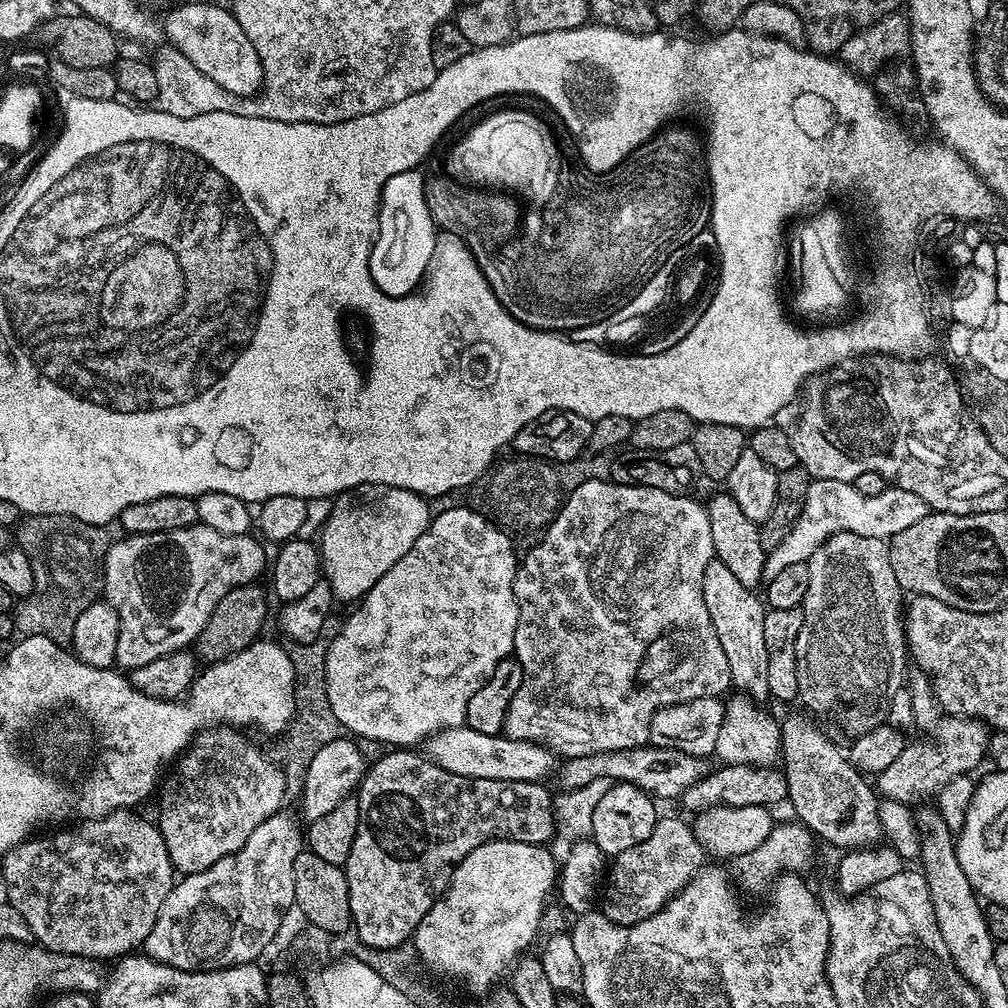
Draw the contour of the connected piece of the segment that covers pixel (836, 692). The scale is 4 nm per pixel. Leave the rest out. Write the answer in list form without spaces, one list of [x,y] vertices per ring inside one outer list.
[[[839,532],[822,542],[806,563],[810,570],[810,586],[802,605],[802,630],[798,630],[796,639],[794,691],[809,708],[809,713],[821,712],[824,716],[833,716],[849,732],[849,737],[855,738],[888,720],[894,694],[902,691],[906,684],[904,667],[910,664],[910,654],[906,649],[902,604],[900,608],[902,590],[898,586],[898,578],[894,578],[894,566],[890,566],[887,540]]]

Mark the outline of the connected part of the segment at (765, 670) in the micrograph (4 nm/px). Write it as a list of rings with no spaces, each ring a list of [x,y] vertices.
[[[715,558],[704,572],[702,590],[714,632],[730,665],[733,687],[751,699],[763,702],[772,692],[765,640],[765,603],[753,589],[742,586],[742,582],[727,569],[725,563]]]

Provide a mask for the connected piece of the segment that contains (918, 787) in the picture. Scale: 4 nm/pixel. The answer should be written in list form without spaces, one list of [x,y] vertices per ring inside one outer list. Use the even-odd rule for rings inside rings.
[[[945,715],[931,736],[932,741],[928,740],[925,744],[905,743],[902,754],[898,754],[893,764],[886,766],[886,770],[875,777],[875,791],[883,799],[915,805],[919,796],[931,797],[938,793],[941,785],[956,775],[975,773],[975,768],[986,760],[990,752],[990,729],[982,720]]]

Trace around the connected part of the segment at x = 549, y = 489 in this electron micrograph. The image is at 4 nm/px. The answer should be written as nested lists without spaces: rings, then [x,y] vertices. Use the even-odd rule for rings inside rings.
[[[519,454],[513,457],[513,460],[501,459],[489,468],[481,479],[467,489],[466,496],[467,503],[477,513],[488,512],[487,519],[491,523],[517,537],[528,536],[531,532],[543,533],[568,500],[568,495],[578,490],[582,482],[607,480],[612,475],[612,456],[608,454],[585,454],[578,460],[566,462]]]

